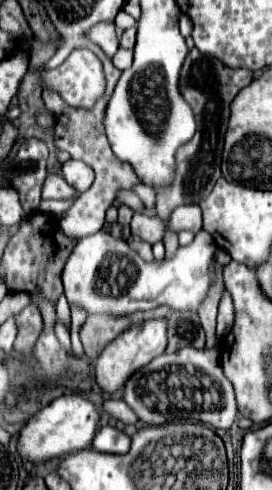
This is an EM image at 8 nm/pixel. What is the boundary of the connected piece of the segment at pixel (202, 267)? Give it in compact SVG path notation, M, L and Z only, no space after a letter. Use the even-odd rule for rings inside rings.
M97 231L89 237L79 239L79 243L73 247L73 251L63 267L61 279L63 279L63 287L65 287L65 295L67 295L69 303L81 305L87 313L127 315L133 311L151 311L161 305L167 305L171 311L197 311L209 291L209 265L215 255L215 249L217 249L217 245L207 235L207 231L199 231L195 235L193 243L187 247L179 247L171 259L145 261L137 255L137 251L133 251L127 245L127 241L115 239L113 235L109 235L105 231Z

